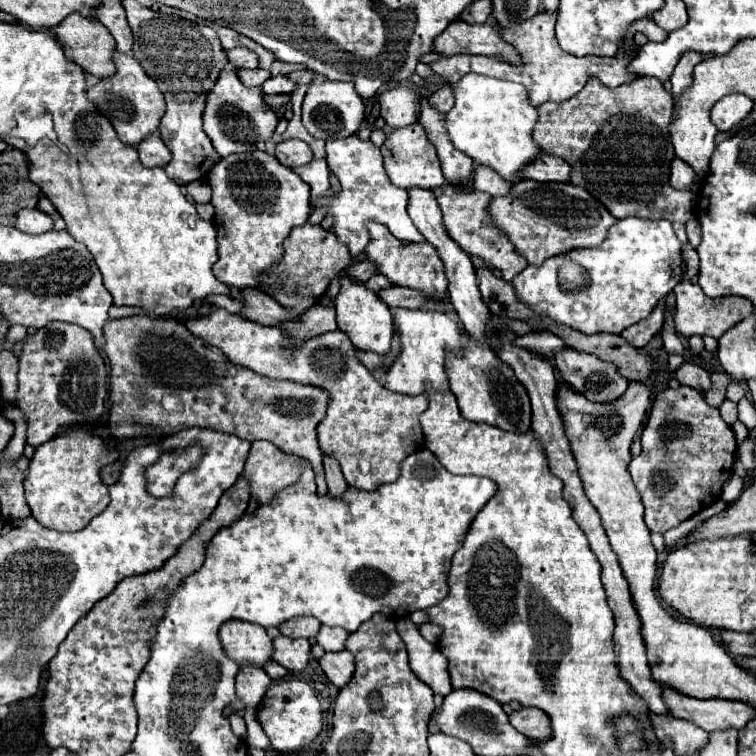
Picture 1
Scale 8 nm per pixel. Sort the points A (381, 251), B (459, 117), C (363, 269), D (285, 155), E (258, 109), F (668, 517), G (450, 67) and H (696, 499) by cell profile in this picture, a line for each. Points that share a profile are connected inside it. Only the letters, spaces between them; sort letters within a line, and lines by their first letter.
A
B
C
D
E
F H
G

